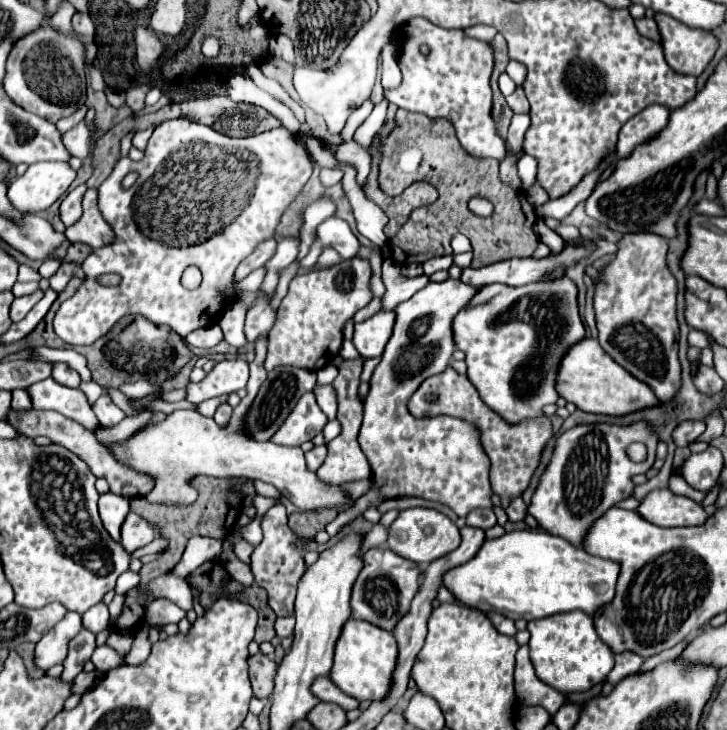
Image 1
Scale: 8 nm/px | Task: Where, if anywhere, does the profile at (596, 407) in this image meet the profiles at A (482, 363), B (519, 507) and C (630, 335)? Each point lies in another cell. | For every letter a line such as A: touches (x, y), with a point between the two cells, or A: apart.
A: touches (559, 365)
B: apart
C: touches (628, 370)

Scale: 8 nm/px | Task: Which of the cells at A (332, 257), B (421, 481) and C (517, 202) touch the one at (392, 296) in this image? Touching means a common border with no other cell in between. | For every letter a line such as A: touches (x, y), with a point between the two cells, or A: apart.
A: apart
B: touches (410, 296)
C: touches (394, 261)

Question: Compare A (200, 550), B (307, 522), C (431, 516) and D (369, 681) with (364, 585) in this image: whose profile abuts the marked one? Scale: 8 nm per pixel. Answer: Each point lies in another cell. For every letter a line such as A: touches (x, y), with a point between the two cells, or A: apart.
A: apart
B: apart
C: touches (403, 556)
D: touches (372, 624)

